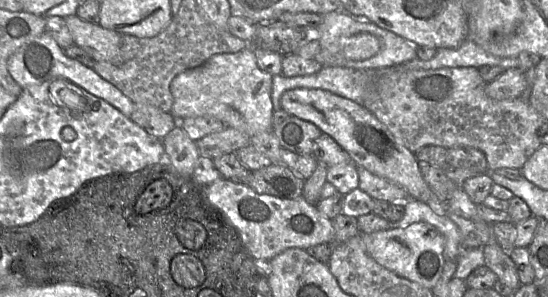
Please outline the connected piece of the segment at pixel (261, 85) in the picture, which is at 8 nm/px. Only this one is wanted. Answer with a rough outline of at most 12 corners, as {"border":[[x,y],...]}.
{"border":[[252,46],[173,79],[177,119],[273,130],[272,77]]}

